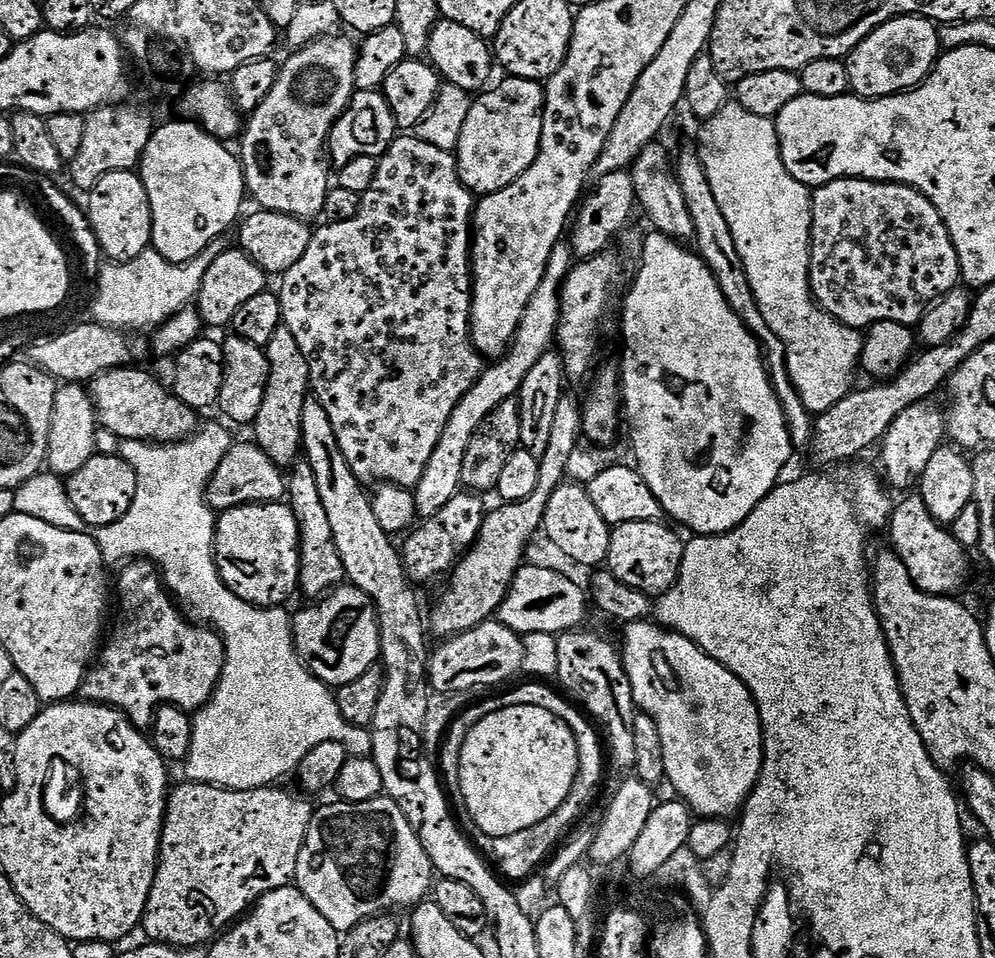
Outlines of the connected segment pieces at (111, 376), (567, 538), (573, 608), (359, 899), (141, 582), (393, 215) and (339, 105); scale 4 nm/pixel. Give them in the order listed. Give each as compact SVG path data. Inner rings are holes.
M137 366L111 368L91 381L92 402L96 406L99 427L110 430L123 442L146 440L154 444L174 444L197 431L197 409L186 406L167 387Z
M565 482L558 486L558 490L554 490L554 494L550 494L550 502L546 502L542 532L543 535L548 535L549 542L566 559L573 560L584 568L595 569L607 561L612 528L602 518L602 514L598 514L598 509L583 484Z
M528 562L517 570L516 577L512 579L512 584L500 603L498 619L521 637L530 634L556 636L579 629L588 608L590 609L590 604L585 589L583 592L570 577L563 576L552 568L539 568Z
M387 794L361 804L335 803L313 811L302 854L298 854L294 884L306 898L310 898L314 910L318 910L336 932L343 934L371 916L396 910L392 908L408 910L421 903L433 891L434 869L426 850L422 850L418 834L400 807Z
M137 558L125 563L119 572L120 581L115 581L114 592L120 595L120 617L113 628L111 625L94 663L84 675L79 695L91 703L116 708L141 730L151 729L154 714L163 704L173 704L189 714L199 712L212 701L224 669L224 641L220 633L189 621L164 587L160 569L152 561Z
M415 134L397 135L396 141L379 157L379 161L378 174L374 174L370 190L362 194L360 213L346 222L325 223L324 228L317 227L312 233L310 246L306 246L306 254L302 254L302 258L298 258L298 262L294 262L294 266L283 273L281 280L284 281L278 287L278 295L283 327L288 328L294 338L298 338L302 358L306 358L308 363L311 395L322 402L322 410L326 410L326 415L330 417L330 426L334 426L338 446L342 446L342 454L350 470L354 470L356 477L365 486L379 482L412 490L422 474L426 474L430 454L434 454L434 446L438 446L438 438L442 438L442 430L450 414L454 414L458 402L480 381L480 373L486 367L472 344L474 193L462 182L455 155L438 150L438 146L430 146L430 142L422 142Z
M331 34L320 38L310 44L305 45L304 48L295 49L291 53L292 57L289 58L285 64L279 65L280 77L276 79L274 90L270 90L270 94L266 98L262 98L262 106L258 106L247 117L246 123L242 128L242 135L239 137L238 157L240 164L244 170L244 182L247 188L247 195L252 196L257 200L259 207L266 212L277 212L278 214L286 214L293 216L299 220L307 220L309 222L315 221L315 216L319 217L323 213L326 206L326 194L330 187L328 181L328 168L330 169L330 157L328 154L328 136L332 133L332 127L336 125L336 120L348 108L348 103L352 101L352 97L356 95L358 89L354 82L354 70L356 69L356 54L358 51L355 43L351 44L344 36L339 34Z

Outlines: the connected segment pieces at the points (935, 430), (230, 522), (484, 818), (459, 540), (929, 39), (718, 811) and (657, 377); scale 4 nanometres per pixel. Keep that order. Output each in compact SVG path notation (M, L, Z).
M921 402L902 410L902 414L894 418L894 422L879 445L880 464L884 467L882 476L889 489L915 489L920 483L930 458L934 458L934 450L938 450L945 443L948 430L946 412L943 407L940 409L938 405L932 403L936 402Z
M287 503L243 504L219 513L216 521L216 568L238 598L257 608L287 605L300 587L300 527Z
M527 702L522 706L498 710L473 726L470 734L466 734L466 742L460 751L458 787L464 808L488 838L518 834L518 830L538 826L538 822L550 818L550 814L566 802L576 781L580 757L578 742L570 726L566 726L566 722L550 710L542 710L542 706Z
M461 490L442 506L433 516L423 517L407 533L408 541L402 544L404 573L413 585L428 584L439 576L447 577L451 573L457 559L464 555L480 536L484 525L486 507L483 495Z
M895 16L890 22L878 26L848 53L846 63L850 70L850 89L866 100L896 96L919 86L941 55L940 33L933 21L925 16Z
M633 620L631 624L623 625L624 644L622 643L622 655L624 657L624 669L630 678L632 697L637 709L643 715L654 718L654 726L658 726L658 738L662 738L662 754L666 754L666 780L677 797L683 800L688 808L700 818L705 820L723 820L732 818L748 803L748 797L756 791L756 784L760 780L760 771L764 765L764 731L760 721L760 711L756 705L756 699L750 694L750 690L733 674L726 670L714 658L710 658L692 640L687 640L675 630L669 630L656 622L648 620Z
M655 230L649 231L644 242L644 257L640 260L640 273L624 300L624 340L628 343L628 353L624 356L624 380L622 376L622 412L626 417L626 432L632 435L632 452L636 455L634 467L640 473L646 486L654 490L654 498L658 498L661 509L668 512L680 524L693 528L693 533L701 536L720 536L732 528L736 528L771 494L772 489L781 483L780 475L794 455L792 439L788 433L788 423L776 397L772 378L768 374L768 366L763 348L756 340L756 335L747 328L734 314L730 302L722 294L722 290L714 274L708 269L704 259L695 251L687 252L685 245L672 240Z

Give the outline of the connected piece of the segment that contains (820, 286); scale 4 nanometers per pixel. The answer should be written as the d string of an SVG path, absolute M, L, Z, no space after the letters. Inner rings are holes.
M849 178L835 180L829 184L821 184L812 192L812 253L808 267L808 281L812 287L812 298L824 311L829 312L835 320L857 330L867 330L878 322L898 322L905 326L919 325L924 319L925 312L946 295L952 288L961 283L960 263L954 242L948 233L946 222L942 222L942 214L916 188L908 184L894 184L887 180L858 180Z

